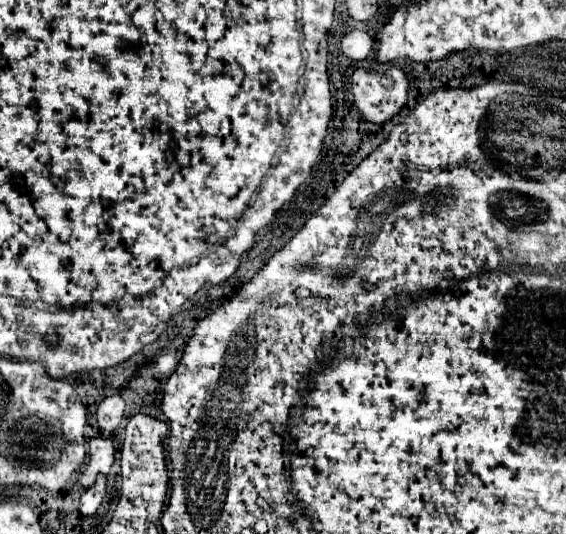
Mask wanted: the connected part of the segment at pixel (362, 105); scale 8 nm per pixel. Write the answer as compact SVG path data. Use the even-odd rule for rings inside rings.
M364 67L352 73L354 103L360 113L374 125L382 125L400 113L408 101L408 75L400 67L384 73Z

